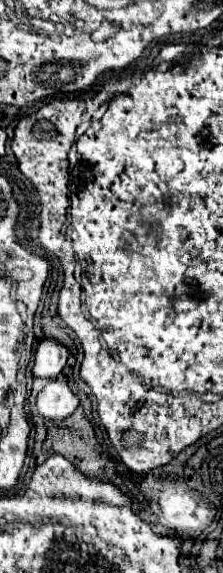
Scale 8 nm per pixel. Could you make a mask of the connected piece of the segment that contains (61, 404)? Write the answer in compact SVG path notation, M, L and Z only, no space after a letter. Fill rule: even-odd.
M59 380L49 382L37 396L37 412L47 420L61 420L73 414L79 406L79 398L71 388Z

